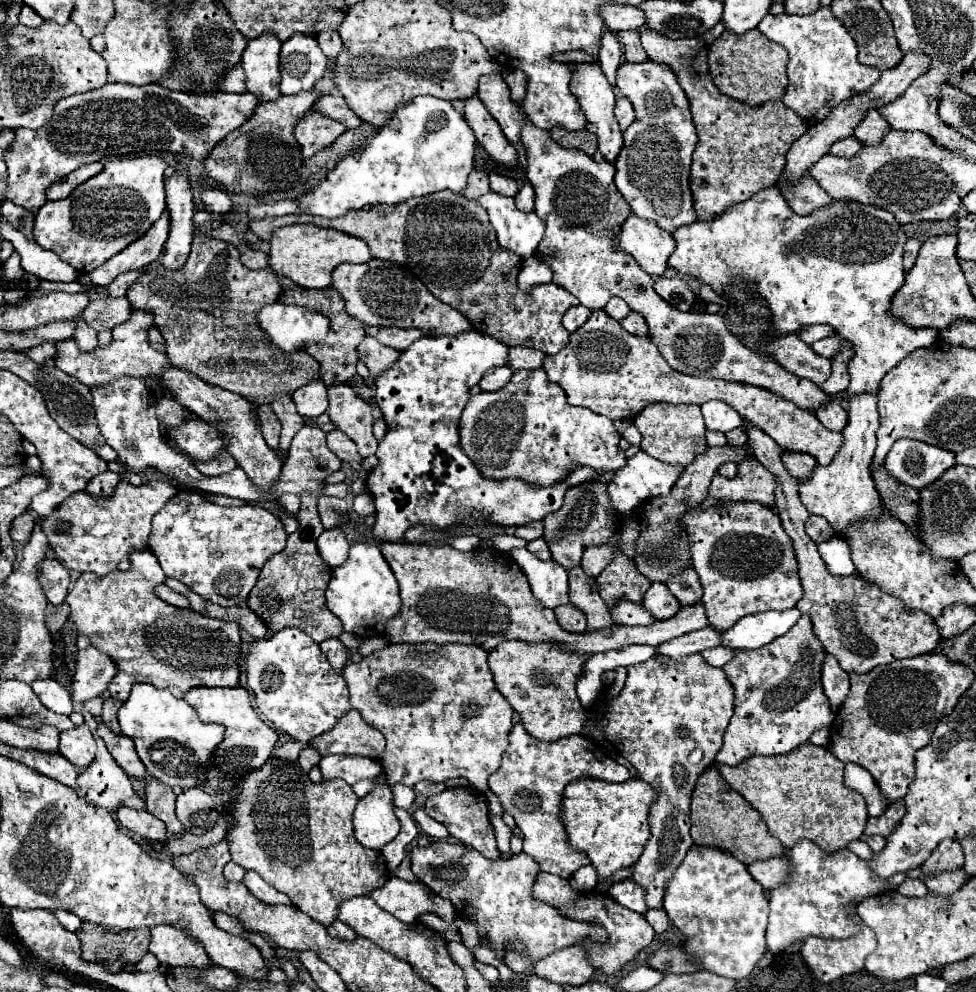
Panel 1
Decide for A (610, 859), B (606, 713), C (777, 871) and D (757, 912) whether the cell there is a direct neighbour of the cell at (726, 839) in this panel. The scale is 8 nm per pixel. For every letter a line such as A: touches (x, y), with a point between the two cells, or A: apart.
A: apart
B: touches (690, 802)
C: touches (765, 859)
D: touches (723, 849)

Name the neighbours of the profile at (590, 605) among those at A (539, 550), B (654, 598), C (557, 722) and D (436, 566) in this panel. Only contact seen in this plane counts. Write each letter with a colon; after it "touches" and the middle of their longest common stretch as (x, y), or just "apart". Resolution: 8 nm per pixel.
A: apart
B: apart
C: apart
D: touches (601, 627)

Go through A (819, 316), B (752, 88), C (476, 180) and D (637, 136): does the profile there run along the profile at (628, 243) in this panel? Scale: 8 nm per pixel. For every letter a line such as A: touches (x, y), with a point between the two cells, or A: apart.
A: touches (671, 253)
B: apart
C: apart
D: touches (651, 221)

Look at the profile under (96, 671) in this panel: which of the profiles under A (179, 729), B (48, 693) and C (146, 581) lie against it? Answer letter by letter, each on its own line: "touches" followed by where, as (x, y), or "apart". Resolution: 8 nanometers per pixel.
A: apart
B: touches (70, 696)
C: touches (110, 659)

